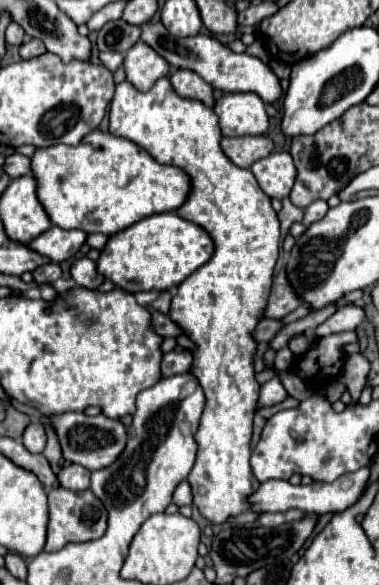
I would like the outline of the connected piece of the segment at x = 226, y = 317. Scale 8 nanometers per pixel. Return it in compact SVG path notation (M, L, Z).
M159 78L155 86L147 92L139 92L131 82L121 82L115 86L115 96L109 108L109 132L121 138L127 138L147 150L159 164L171 164L183 168L191 174L193 192L187 202L177 210L177 214L185 220L191 220L205 228L209 236L215 240L213 258L195 270L187 280L177 286L177 292L171 300L169 318L177 322L185 334L197 344L193 352L195 362L191 372L197 376L203 386L207 404L201 416L199 430L195 434L197 442L197 460L189 474L189 484L193 490L193 504L197 510L213 524L223 524L241 512L251 508L249 496L257 490L259 480L251 472L249 456L251 456L251 430L253 416L257 410L259 384L255 382L253 356L255 356L255 340L251 338L253 328L263 316L267 306L267 298L273 284L273 268L279 256L279 220L275 210L271 208L269 196L259 188L255 176L247 168L235 166L221 150L221 128L217 114L207 108L203 102L189 100L179 96L169 78Z

